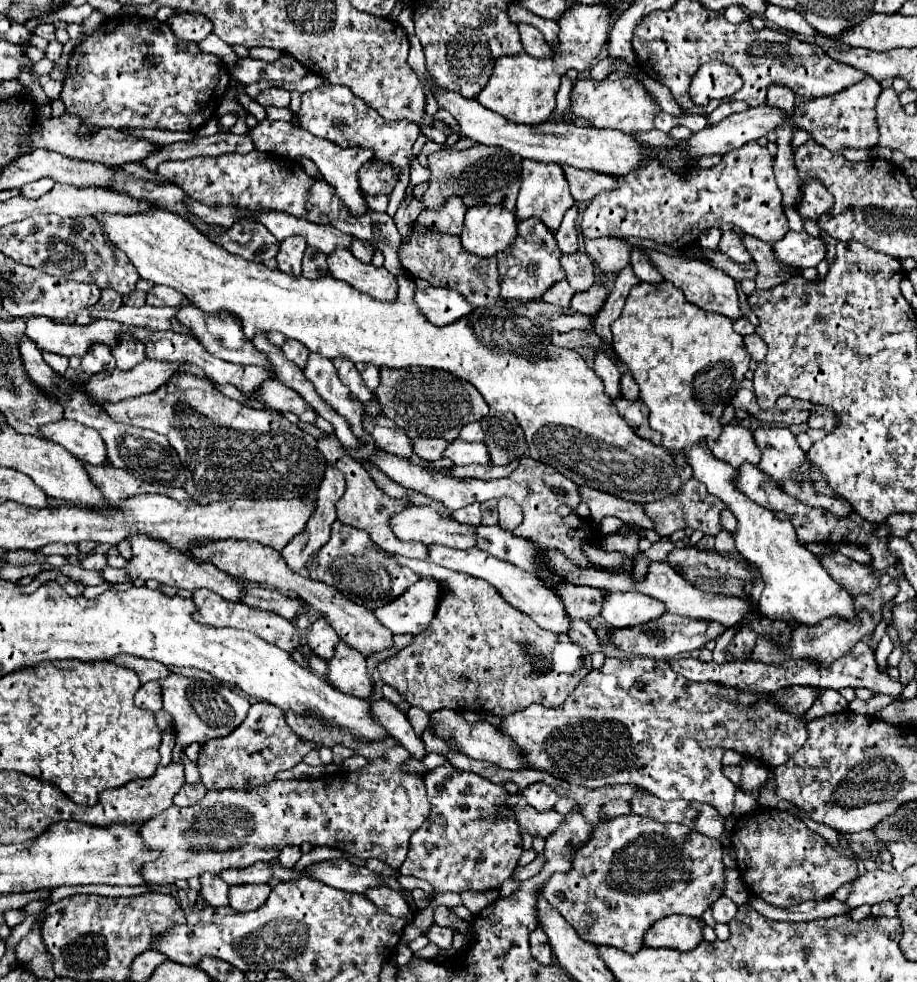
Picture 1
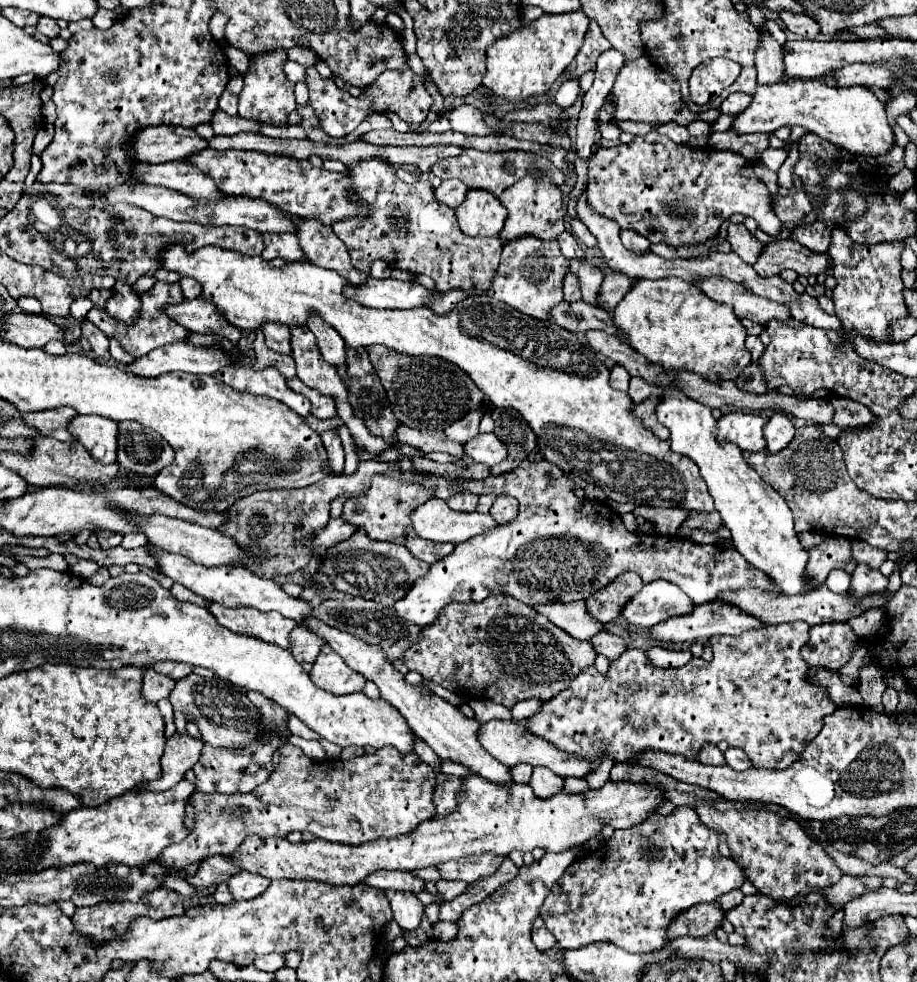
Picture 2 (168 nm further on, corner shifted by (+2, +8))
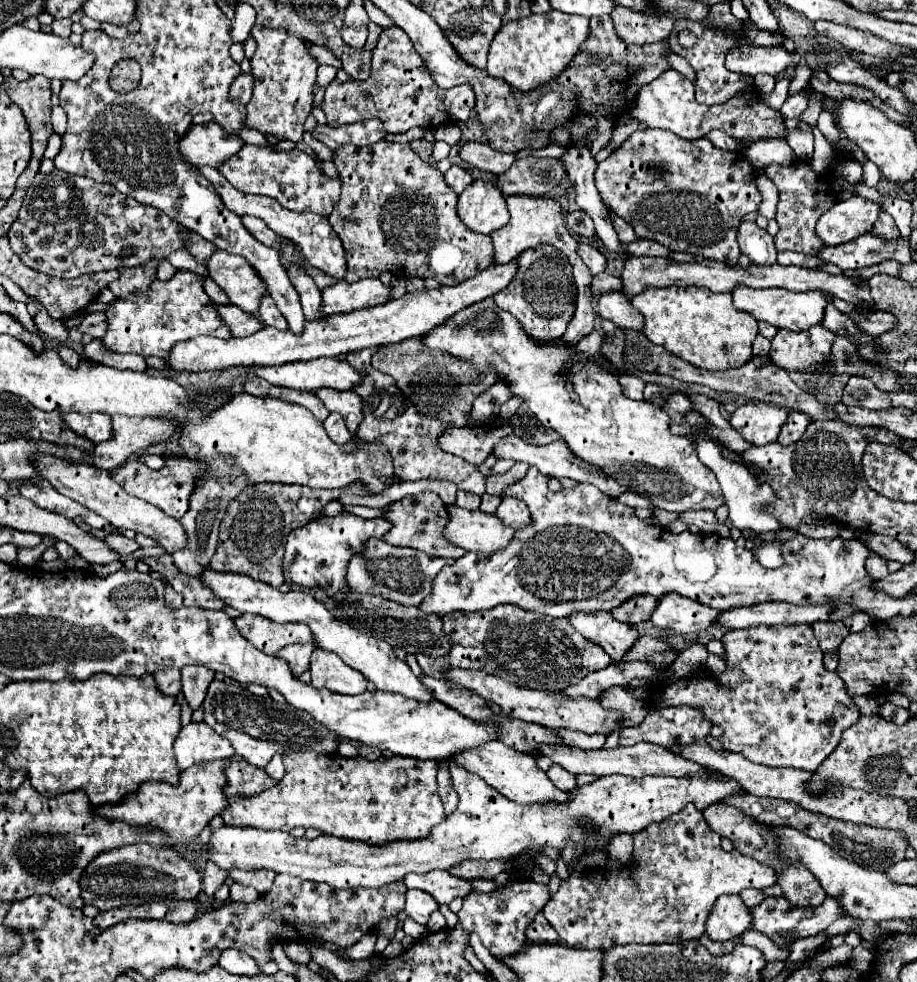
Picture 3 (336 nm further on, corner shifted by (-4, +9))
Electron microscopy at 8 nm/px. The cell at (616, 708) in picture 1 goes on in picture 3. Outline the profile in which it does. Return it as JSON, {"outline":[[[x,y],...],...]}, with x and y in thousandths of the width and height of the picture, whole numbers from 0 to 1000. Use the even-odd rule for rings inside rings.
{"outline":[[[884,635],[797,642],[786,652],[791,660],[791,684],[780,686],[769,682],[769,688],[764,684],[756,684],[736,692],[734,697],[719,695],[716,721],[745,717],[754,719],[762,723],[769,731],[773,731],[780,739],[786,740],[788,749],[785,756],[791,764],[810,768],[823,778],[887,786],[887,782],[891,782],[915,758],[919,743],[937,731],[937,723],[924,707],[919,692],[895,678],[897,666],[893,662],[893,654]]]}

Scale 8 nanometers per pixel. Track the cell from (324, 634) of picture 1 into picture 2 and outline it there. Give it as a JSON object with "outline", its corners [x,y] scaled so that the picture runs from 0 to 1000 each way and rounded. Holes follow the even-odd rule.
{"outline":[[[322,638],[320,645],[315,647],[315,653],[317,653],[317,659],[315,663],[320,665],[322,673],[324,675],[341,675],[352,659],[352,651],[346,649],[341,643],[333,641],[333,638]]]}

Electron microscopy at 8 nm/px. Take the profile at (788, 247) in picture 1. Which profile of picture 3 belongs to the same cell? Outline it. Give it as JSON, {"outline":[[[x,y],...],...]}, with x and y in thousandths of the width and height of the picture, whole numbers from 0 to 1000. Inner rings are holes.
{"outline":[[[937,200],[915,204],[893,222],[889,232],[891,240],[900,251],[913,251],[932,244],[950,234],[959,214],[961,212],[954,206]]]}

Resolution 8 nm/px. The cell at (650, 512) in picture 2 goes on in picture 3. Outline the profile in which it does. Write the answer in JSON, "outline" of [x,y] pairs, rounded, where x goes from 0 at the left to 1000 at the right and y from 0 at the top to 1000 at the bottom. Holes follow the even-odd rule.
{"outline":[[[749,519],[740,523],[740,530],[747,534],[758,534],[764,542],[773,544],[773,542],[782,542],[791,548],[795,548],[795,536],[793,534],[784,534],[780,523],[775,519]]]}

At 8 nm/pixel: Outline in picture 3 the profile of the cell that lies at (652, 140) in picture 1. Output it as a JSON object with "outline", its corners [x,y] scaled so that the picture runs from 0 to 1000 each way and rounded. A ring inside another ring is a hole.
{"outline":[[[860,79],[848,81],[842,95],[830,97],[832,105],[844,112],[850,113],[852,108],[860,99],[862,84]]]}

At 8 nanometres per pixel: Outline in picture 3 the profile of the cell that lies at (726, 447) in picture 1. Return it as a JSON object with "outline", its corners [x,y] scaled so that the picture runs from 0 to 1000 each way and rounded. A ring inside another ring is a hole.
{"outline":[[[834,409],[806,413],[797,424],[797,434],[821,454],[847,450],[847,442],[858,428],[858,418]]]}

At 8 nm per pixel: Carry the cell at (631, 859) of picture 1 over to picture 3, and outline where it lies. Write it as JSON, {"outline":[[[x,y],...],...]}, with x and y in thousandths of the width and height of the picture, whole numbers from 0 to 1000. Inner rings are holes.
{"outline":[[[749,819],[727,835],[695,847],[690,857],[690,872],[677,882],[677,886],[644,884],[638,888],[625,888],[594,921],[592,931],[607,947],[612,959],[623,965],[664,967],[684,961],[743,961],[745,957],[760,957],[767,953],[767,937],[771,935],[771,929],[775,929],[775,921],[782,912],[804,910],[812,904],[830,906],[845,900],[845,886],[841,882],[815,874],[804,866],[791,868],[784,862],[784,849],[769,839],[764,825],[756,819]]]}

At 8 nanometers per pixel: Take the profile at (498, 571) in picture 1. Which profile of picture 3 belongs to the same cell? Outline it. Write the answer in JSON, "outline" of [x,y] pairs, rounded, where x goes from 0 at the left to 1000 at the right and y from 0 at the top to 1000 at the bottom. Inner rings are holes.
{"outline":[[[658,621],[625,623],[623,627],[618,627],[618,631],[636,650],[653,656],[668,670],[668,674],[675,674],[697,648],[688,635],[679,635]]]}

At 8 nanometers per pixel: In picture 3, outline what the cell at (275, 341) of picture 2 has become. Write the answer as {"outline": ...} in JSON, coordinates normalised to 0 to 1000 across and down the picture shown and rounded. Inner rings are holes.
{"outline":[[[296,301],[287,303],[287,310],[282,314],[282,322],[285,322],[289,332],[298,332],[298,334],[304,334],[304,336],[313,336],[315,334],[311,324],[309,324],[309,320],[304,318],[304,314],[302,314],[302,310],[300,310],[300,305]]]}

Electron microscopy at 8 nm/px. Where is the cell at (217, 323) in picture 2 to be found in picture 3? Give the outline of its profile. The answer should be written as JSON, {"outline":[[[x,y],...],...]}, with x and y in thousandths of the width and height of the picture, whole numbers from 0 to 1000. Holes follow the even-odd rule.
{"outline":[[[232,310],[232,312],[239,324],[252,336],[252,342],[274,342],[287,334],[287,330],[278,322],[269,322],[267,318],[263,318],[263,314],[256,314],[254,310]]]}

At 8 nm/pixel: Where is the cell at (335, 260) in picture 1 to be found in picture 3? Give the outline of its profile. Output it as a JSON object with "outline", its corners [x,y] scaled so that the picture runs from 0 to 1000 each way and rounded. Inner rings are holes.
{"outline":[[[221,169],[221,171],[215,171],[230,187],[232,191],[237,193],[237,198],[241,200],[243,208],[256,216],[258,220],[265,220],[265,218],[274,218],[274,220],[280,220],[285,224],[291,226],[291,230],[296,230],[296,234],[304,236],[306,240],[311,240],[313,244],[322,246],[326,251],[326,255],[330,257],[330,263],[344,271],[344,273],[350,273],[354,279],[368,283],[368,285],[374,285],[376,279],[378,279],[378,263],[376,263],[376,253],[370,244],[370,240],[365,240],[365,234],[361,232],[359,224],[348,220],[348,218],[341,218],[341,216],[317,216],[313,212],[309,212],[302,204],[296,204],[293,200],[276,200],[276,198],[267,198],[267,196],[261,196],[258,191],[254,191],[241,177],[237,171],[230,171],[230,169]]]}

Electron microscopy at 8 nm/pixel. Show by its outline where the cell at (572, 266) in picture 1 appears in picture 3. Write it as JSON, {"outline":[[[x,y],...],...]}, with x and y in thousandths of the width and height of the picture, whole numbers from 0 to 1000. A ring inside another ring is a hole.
{"outline":[[[673,295],[660,297],[653,301],[651,305],[651,320],[660,326],[666,326],[671,332],[684,336],[699,336],[701,332],[701,322],[697,318],[692,318],[692,314],[688,314],[688,308]]]}

